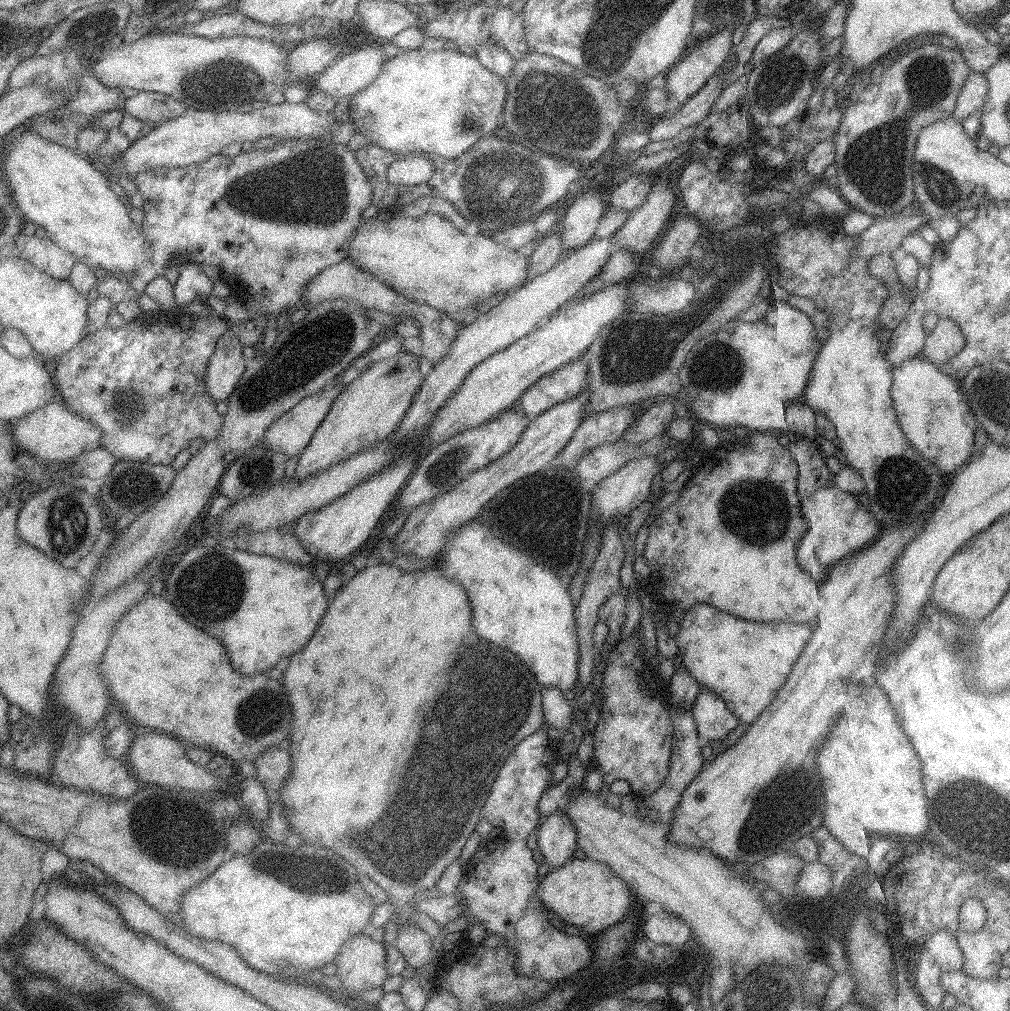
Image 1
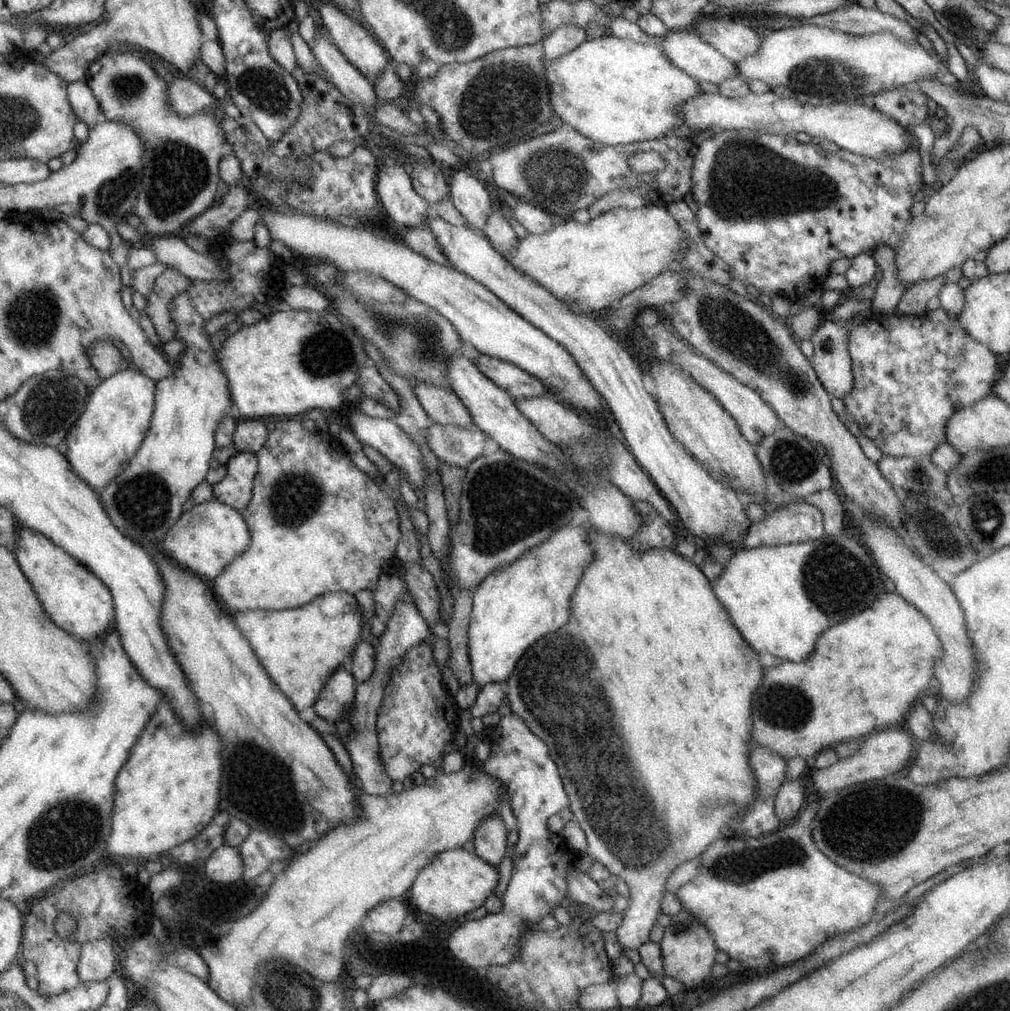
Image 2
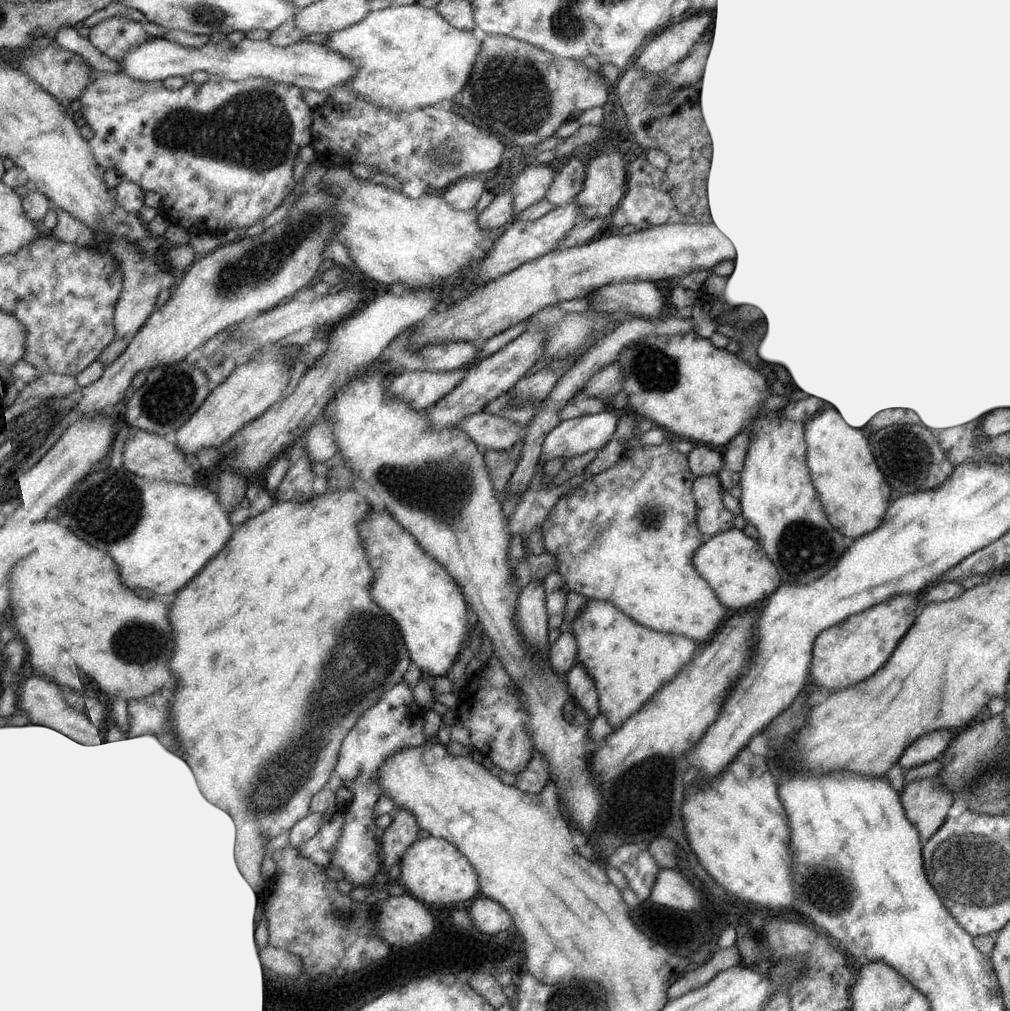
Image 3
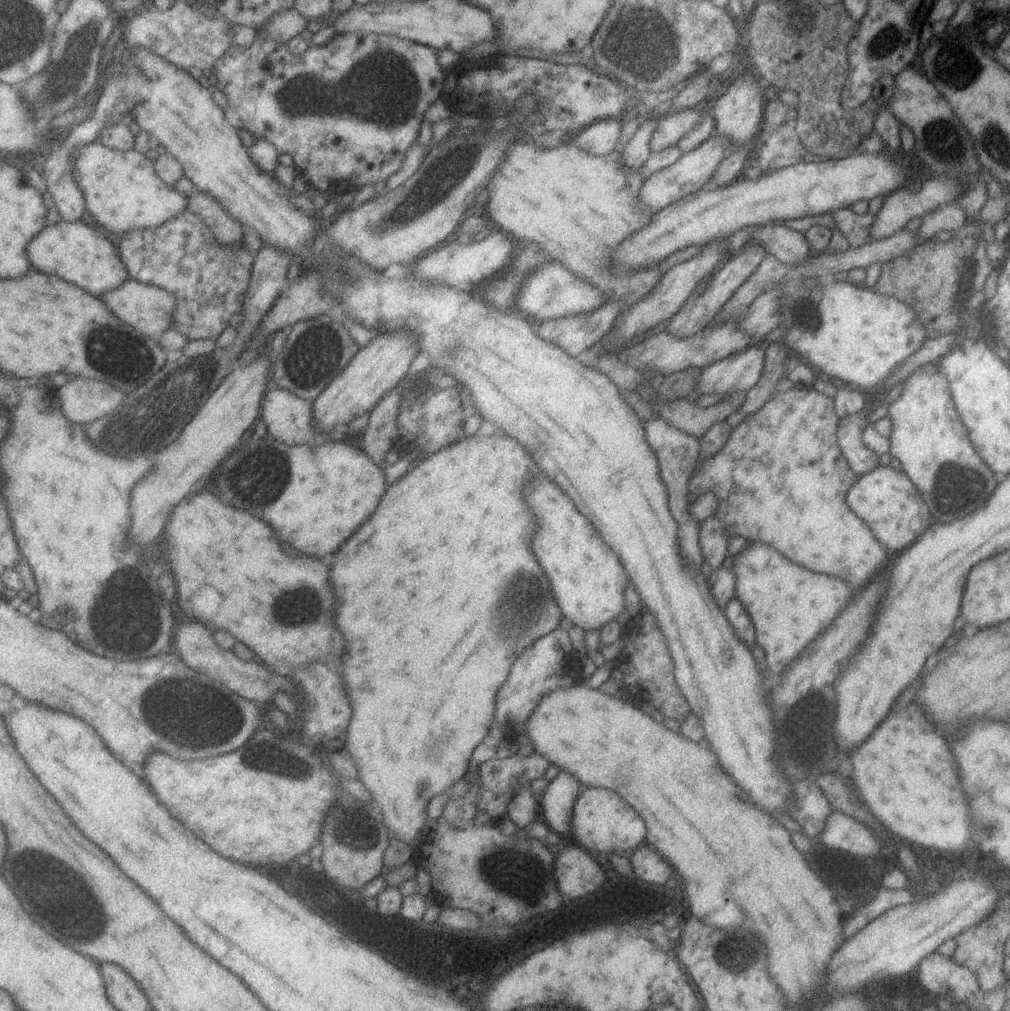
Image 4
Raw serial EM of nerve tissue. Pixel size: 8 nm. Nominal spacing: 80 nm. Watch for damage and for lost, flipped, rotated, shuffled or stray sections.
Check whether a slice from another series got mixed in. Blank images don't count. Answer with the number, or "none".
none

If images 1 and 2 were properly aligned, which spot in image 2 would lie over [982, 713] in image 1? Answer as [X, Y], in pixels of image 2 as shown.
[62, 725]

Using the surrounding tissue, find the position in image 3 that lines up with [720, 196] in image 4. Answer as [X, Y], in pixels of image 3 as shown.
[585, 252]

